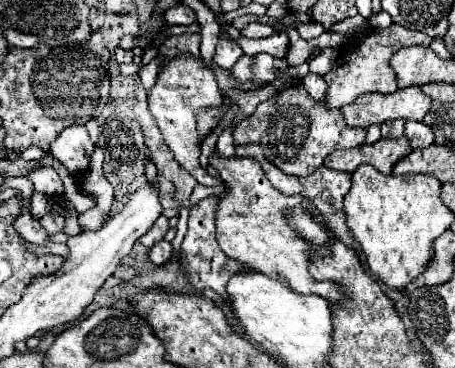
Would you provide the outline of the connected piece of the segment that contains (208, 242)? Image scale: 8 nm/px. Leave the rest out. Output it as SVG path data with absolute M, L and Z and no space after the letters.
M210 195L206 199L202 199L198 205L194 205L190 209L190 217L188 217L188 233L184 237L184 243L182 243L182 265L186 269L186 275L190 279L190 283L202 291L202 289L212 289L216 291L220 297L228 299L228 293L226 293L226 283L228 279L234 275L234 273L242 273L242 265L234 259L228 259L224 255L224 251L218 247L218 241L216 241L216 225L214 225L214 211L216 211L216 205L218 205L218 197Z

